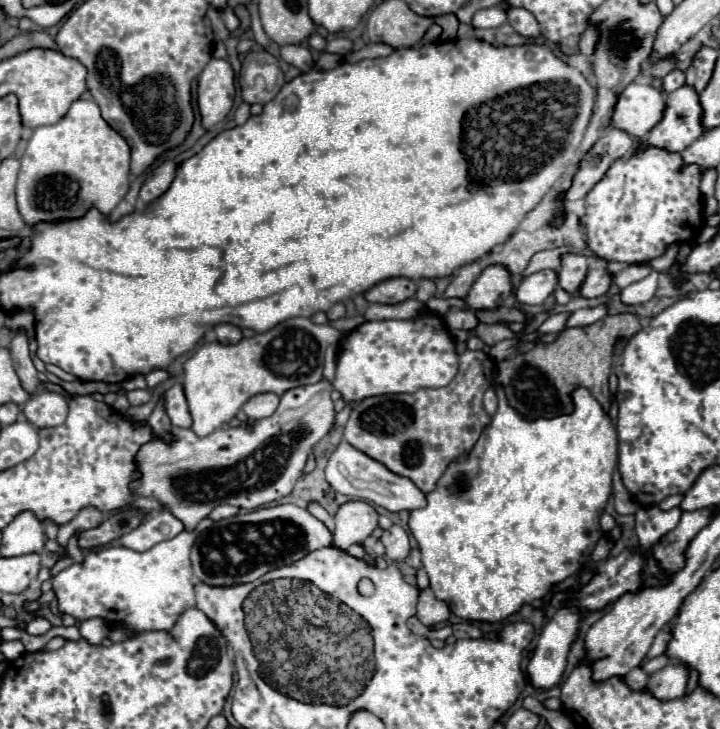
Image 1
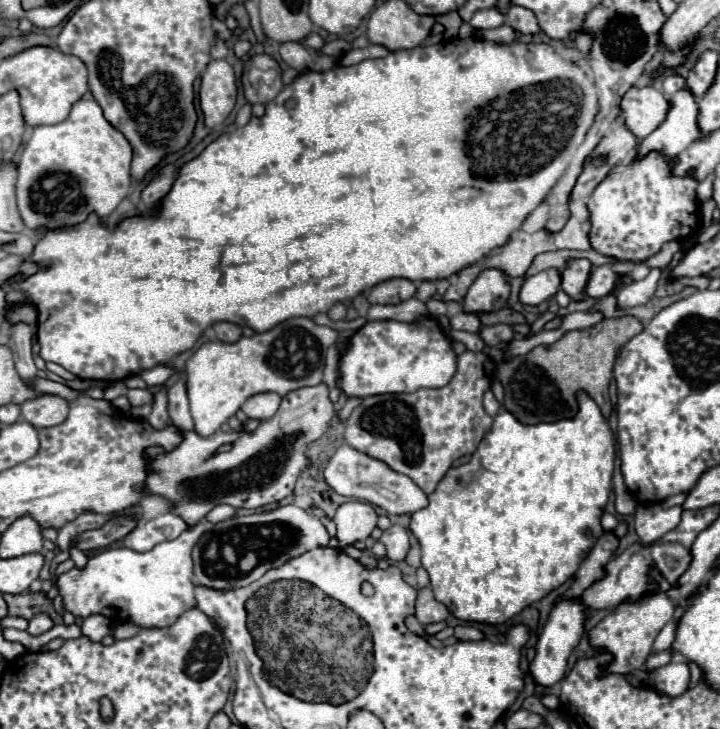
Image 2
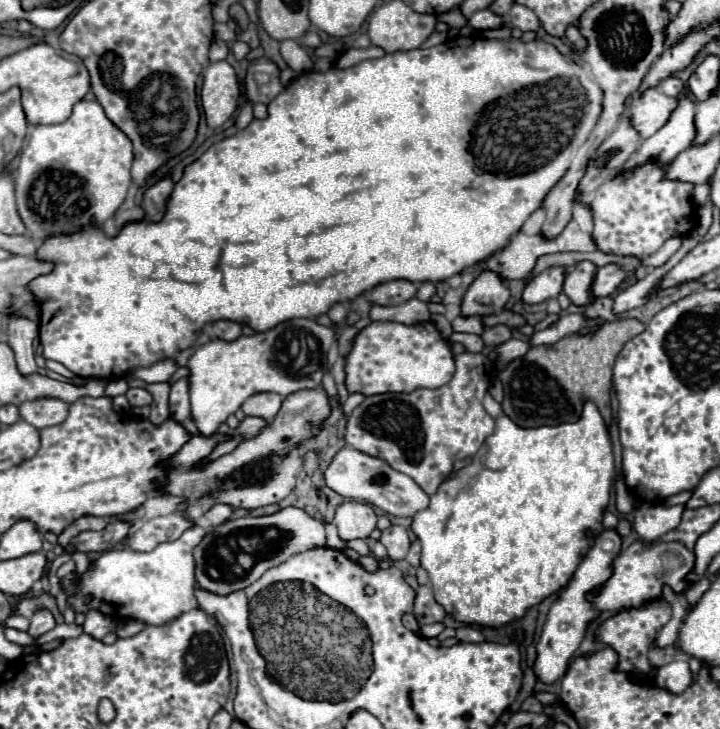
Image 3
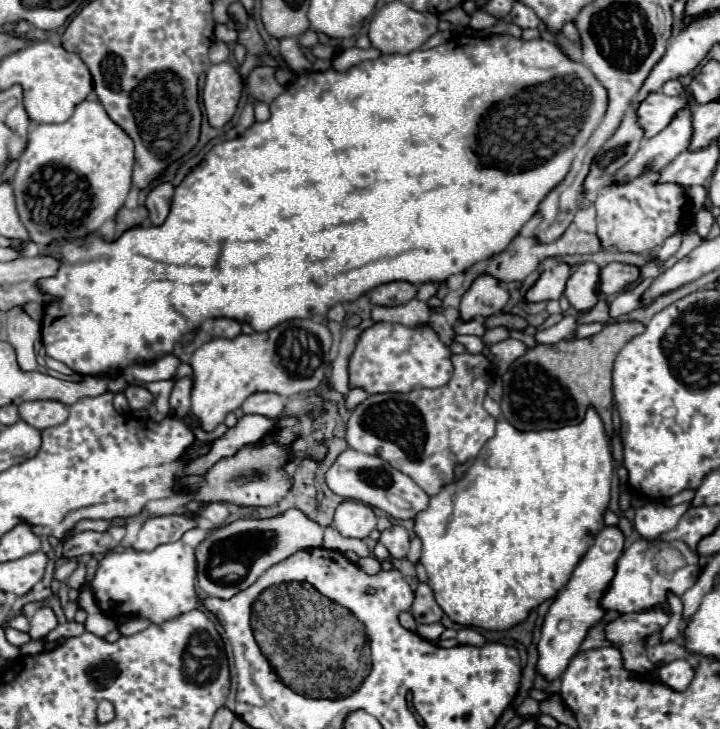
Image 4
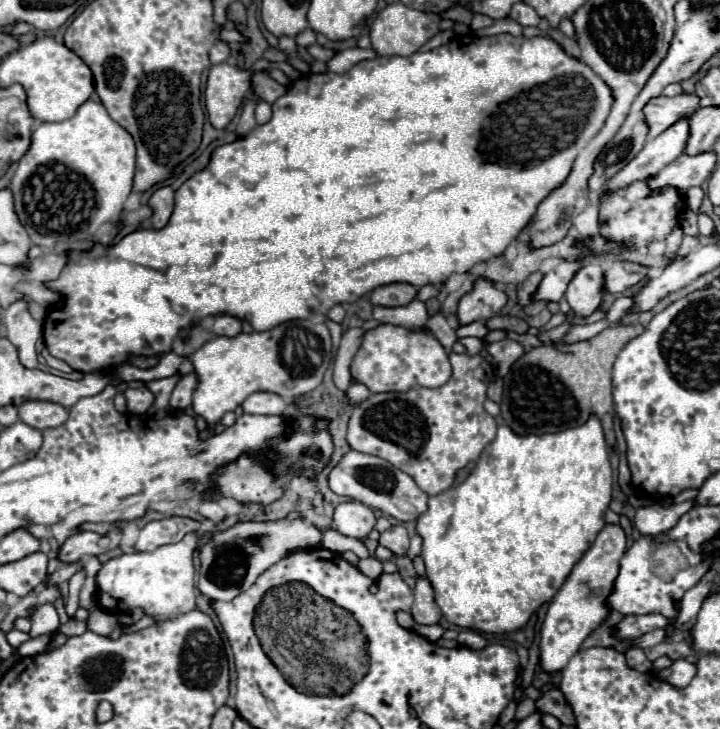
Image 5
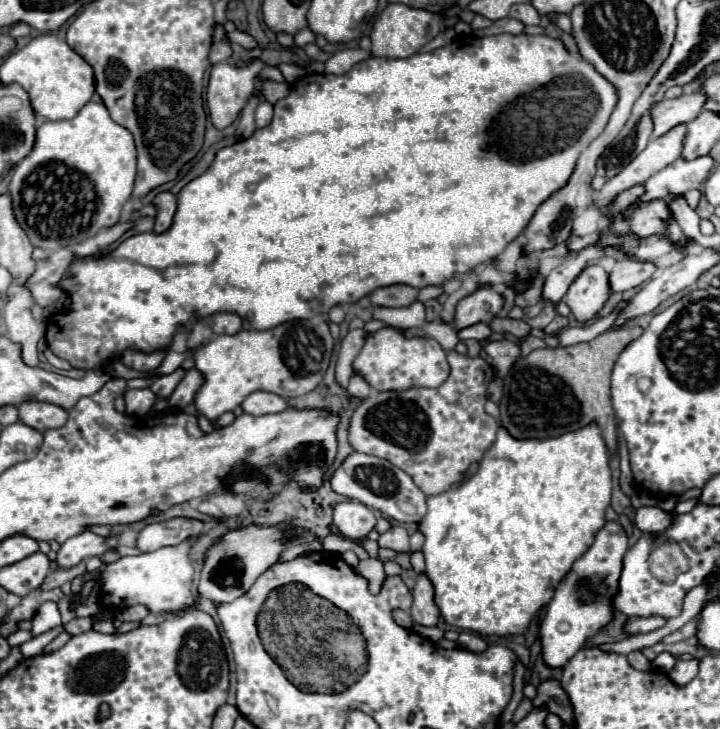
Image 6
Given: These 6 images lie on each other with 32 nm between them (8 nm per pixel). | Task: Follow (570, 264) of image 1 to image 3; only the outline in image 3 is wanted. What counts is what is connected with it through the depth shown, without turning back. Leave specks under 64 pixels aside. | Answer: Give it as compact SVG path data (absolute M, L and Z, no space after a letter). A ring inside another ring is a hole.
M580 262L566 274L564 294L574 306L590 306L596 298L592 296L592 282L596 276L596 266L592 262Z

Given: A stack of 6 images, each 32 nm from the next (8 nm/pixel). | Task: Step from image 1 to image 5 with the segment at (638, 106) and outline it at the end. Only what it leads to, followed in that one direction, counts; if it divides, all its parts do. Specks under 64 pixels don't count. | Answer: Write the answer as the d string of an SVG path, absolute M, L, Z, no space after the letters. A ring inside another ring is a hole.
M680 94L674 98L666 96L652 98L644 108L650 126L648 136L656 138L678 120L690 120L698 108L700 108L700 98L696 94Z

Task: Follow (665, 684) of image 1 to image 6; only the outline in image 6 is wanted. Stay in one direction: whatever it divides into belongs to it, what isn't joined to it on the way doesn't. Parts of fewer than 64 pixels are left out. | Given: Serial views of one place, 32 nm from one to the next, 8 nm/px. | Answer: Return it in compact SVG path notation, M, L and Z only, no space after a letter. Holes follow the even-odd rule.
M692 658L688 662L676 662L676 666L672 668L672 672L668 672L668 678L674 680L676 684L688 684L696 674L698 674L698 660Z

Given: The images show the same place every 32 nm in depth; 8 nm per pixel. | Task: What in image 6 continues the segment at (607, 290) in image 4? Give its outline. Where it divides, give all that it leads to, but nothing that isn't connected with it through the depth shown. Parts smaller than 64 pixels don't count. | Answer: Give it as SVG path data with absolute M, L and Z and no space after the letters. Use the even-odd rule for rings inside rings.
M620 260L614 264L610 272L610 288L612 292L624 292L642 286L652 278L656 272L656 266L652 262L640 262L640 260Z

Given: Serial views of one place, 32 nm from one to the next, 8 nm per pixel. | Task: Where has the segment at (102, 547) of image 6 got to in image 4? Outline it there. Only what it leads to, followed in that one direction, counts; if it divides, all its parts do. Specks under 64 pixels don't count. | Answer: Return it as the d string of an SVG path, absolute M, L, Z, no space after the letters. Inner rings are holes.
M112 526L108 532L98 534L98 532L80 532L70 536L62 544L62 556L64 558L78 558L84 554L108 554L112 552L124 536L124 528Z

